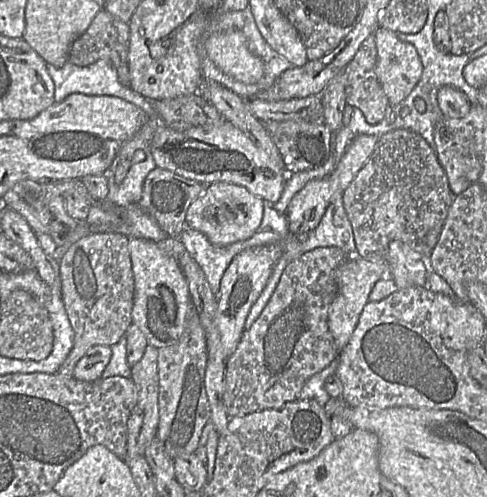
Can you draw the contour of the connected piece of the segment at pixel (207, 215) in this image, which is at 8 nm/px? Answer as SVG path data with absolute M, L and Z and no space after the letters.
M216 182L206 185L203 193L191 203L185 220L188 227L202 232L213 245L228 246L252 237L261 224L265 203L243 186Z

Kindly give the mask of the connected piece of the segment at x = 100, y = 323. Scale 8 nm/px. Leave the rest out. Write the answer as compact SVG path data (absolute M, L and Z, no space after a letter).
M93 233L72 244L58 262L61 296L74 331L74 343L55 374L72 376L77 362L91 347L111 347L133 323L134 276L129 241L121 233Z

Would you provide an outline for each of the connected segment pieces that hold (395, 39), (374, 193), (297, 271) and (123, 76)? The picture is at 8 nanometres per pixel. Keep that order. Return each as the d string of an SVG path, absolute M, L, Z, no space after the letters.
M378 28L373 36L377 47L375 72L390 105L394 106L417 85L423 65L415 46L399 39L397 32Z
M396 129L386 133L383 136L380 136L372 155L362 169L358 172L350 185L342 193L344 207L353 230L356 254L361 258L373 263L386 263L389 244L391 241L397 240L407 244L411 248L414 248L420 254L422 254L422 256L429 256L435 245L432 248L429 248L423 243L423 239L430 230L436 227L442 227L455 196L456 195L450 189L446 172L437 158L435 149L420 134L408 129Z
M318 247L291 261L259 315L243 332L234 353L228 358L224 373L223 401L229 418L266 409L279 409L298 400L305 382L336 361L338 349L329 328L329 308L337 294L337 270L351 259L337 247Z
M101 10L94 17L87 30L72 43L68 62L78 66L88 66L99 60L108 60L116 69L121 84L129 87L129 38L128 22L121 21L108 12Z

